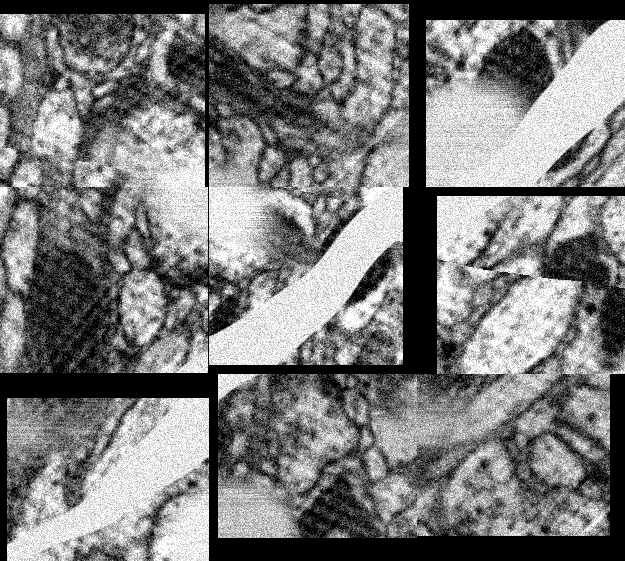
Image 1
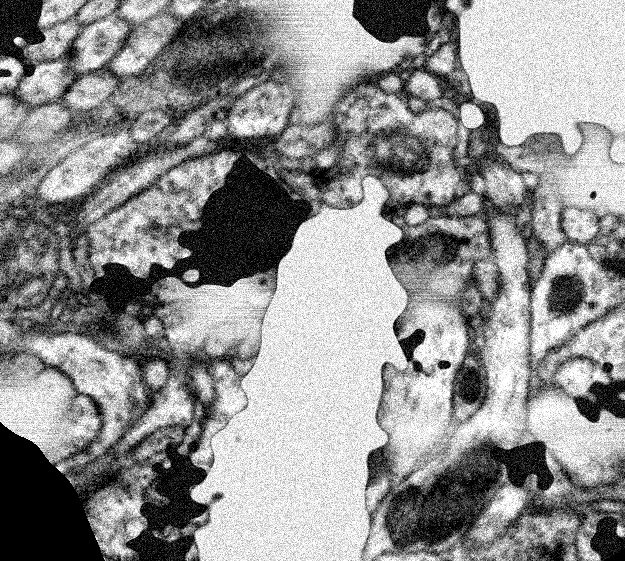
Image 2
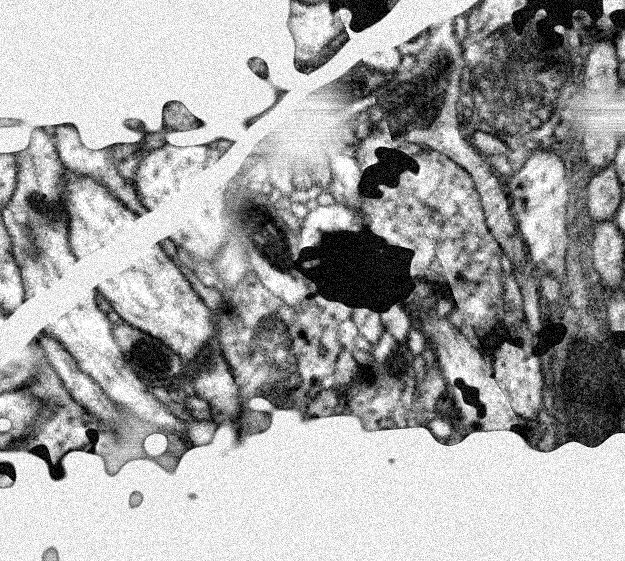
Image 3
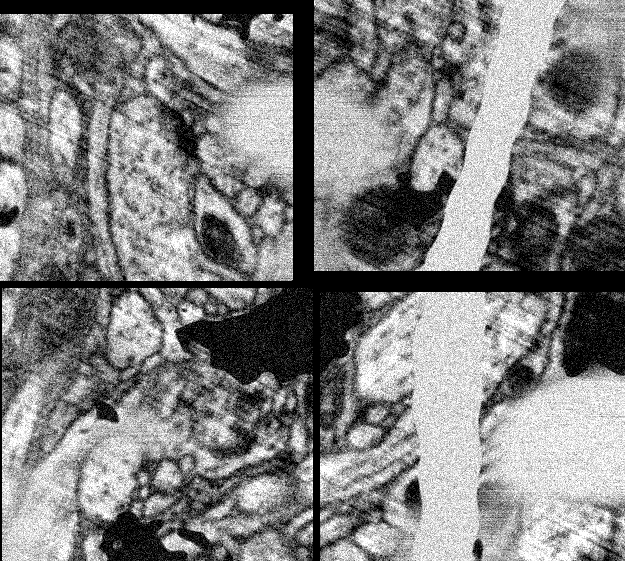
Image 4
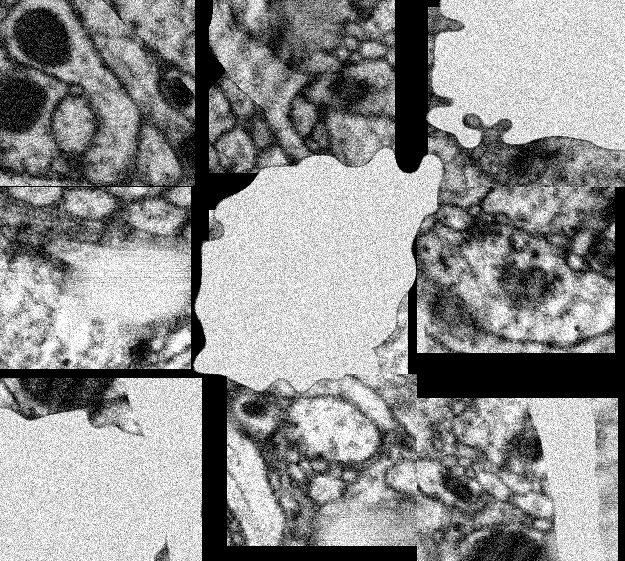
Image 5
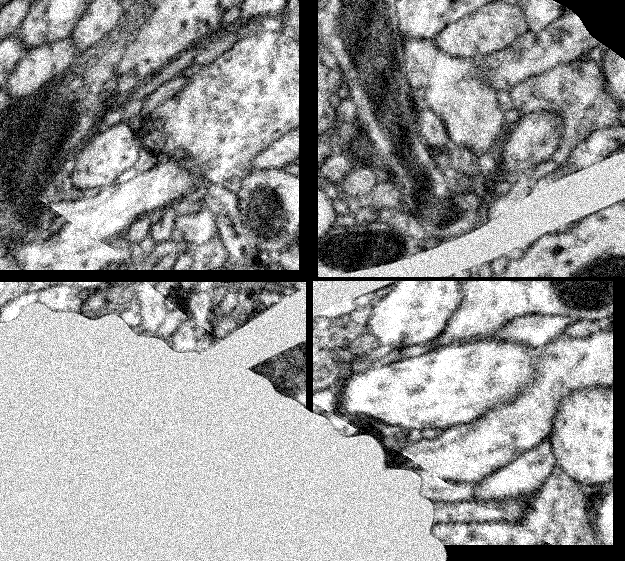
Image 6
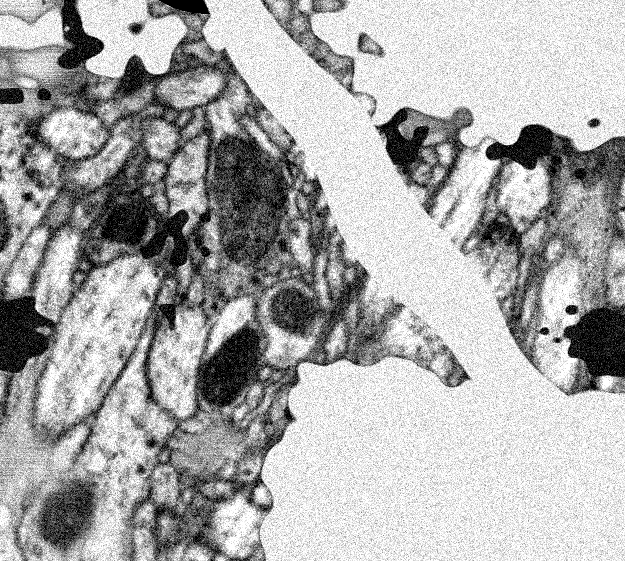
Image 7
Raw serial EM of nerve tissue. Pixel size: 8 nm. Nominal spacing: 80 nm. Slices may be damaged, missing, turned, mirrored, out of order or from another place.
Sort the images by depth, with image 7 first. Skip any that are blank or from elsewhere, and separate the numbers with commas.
7, 6, 3, 1, 2, 4, 5

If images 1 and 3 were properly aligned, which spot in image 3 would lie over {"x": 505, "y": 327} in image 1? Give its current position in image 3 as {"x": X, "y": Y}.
{"x": 171, "y": 293}

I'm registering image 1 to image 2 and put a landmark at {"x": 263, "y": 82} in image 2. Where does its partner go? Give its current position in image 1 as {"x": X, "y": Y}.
{"x": 123, "y": 326}

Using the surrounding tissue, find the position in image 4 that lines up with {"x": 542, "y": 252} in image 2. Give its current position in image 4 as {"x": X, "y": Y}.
{"x": 381, "y": 497}

